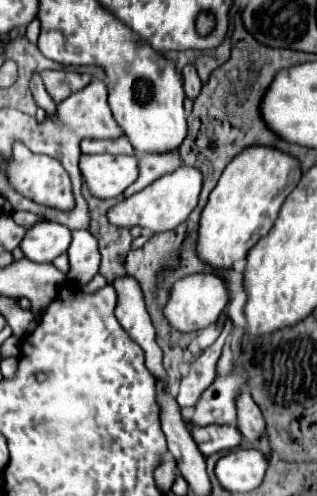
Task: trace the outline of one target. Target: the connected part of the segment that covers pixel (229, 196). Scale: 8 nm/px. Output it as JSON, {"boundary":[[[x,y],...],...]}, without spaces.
{"boundary":[[[249,146],[237,154],[221,174],[219,184],[203,208],[197,240],[199,258],[215,268],[231,268],[239,260],[243,262],[251,246],[269,234],[279,208],[299,184],[301,174],[301,162],[277,148]]]}

